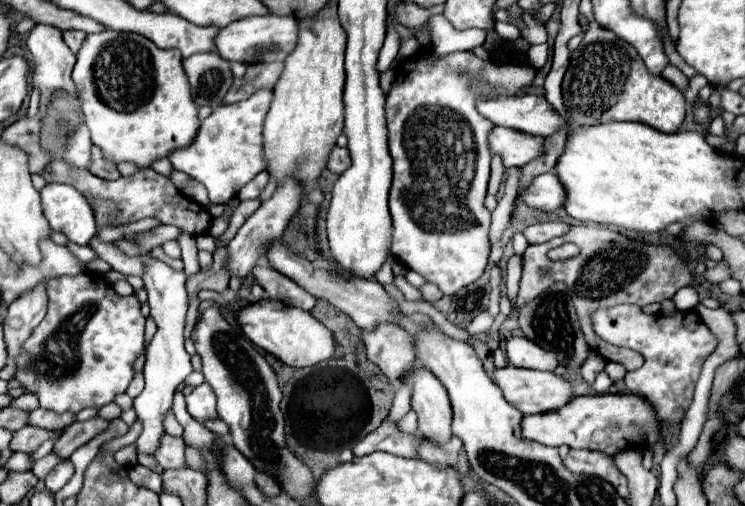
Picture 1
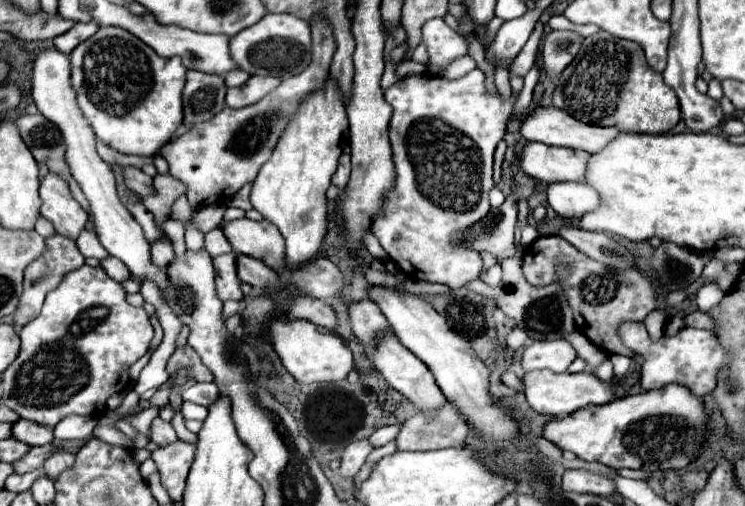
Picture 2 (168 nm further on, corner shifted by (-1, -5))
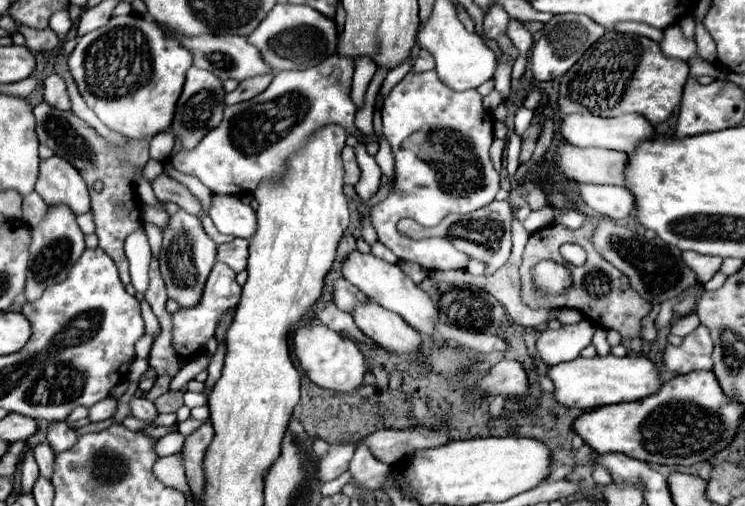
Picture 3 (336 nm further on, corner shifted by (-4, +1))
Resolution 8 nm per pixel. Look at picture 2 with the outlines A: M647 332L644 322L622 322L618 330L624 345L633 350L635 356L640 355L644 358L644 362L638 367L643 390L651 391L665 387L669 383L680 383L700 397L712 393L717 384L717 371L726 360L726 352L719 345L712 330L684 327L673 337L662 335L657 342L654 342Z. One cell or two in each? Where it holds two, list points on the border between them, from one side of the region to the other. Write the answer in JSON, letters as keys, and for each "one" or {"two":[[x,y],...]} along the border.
{"A":"one"}

